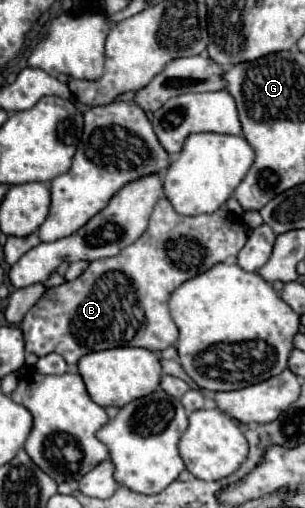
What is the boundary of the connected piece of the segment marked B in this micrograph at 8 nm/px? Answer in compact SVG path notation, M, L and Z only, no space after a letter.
M160 198L158 204L156 204L156 208L154 208L154 212L152 212L152 216L150 216L148 230L146 230L134 244L130 244L128 248L124 248L118 256L102 258L102 260L90 262L88 270L86 270L82 276L78 276L76 280L64 282L62 286L56 286L56 288L48 288L48 290L44 292L44 296L34 304L34 308L32 308L32 310L24 316L24 320L22 320L22 332L24 332L24 338L26 338L26 350L32 352L32 354L36 354L36 356L46 356L46 354L56 352L56 354L60 354L60 356L72 366L72 364L78 364L78 360L80 360L82 356L86 356L86 354L90 354L90 352L98 352L98 350L120 348L120 346L140 346L140 348L152 350L152 352L160 352L160 350L172 346L172 344L178 340L178 328L176 328L176 324L174 324L174 320L170 318L170 312L168 312L168 296L170 296L182 282L186 282L186 280L190 280L190 278L194 278L194 276L198 276L198 274L210 270L210 268L212 268L214 264L218 264L218 262L226 262L230 256L236 256L236 254L242 250L242 246L246 244L246 238L248 238L248 236L246 236L242 224L240 224L226 208L220 208L220 210L216 210L214 214L180 216L178 212L174 212L170 200Z

